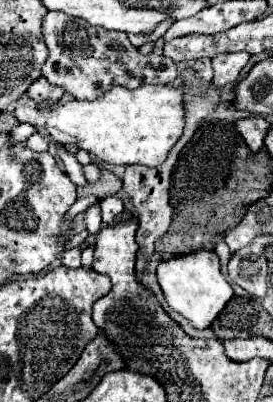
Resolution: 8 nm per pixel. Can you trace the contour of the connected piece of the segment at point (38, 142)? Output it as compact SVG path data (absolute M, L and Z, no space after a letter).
M35 133L27 139L27 145L33 149L33 151L47 151L49 149L49 139L45 139L43 135Z

